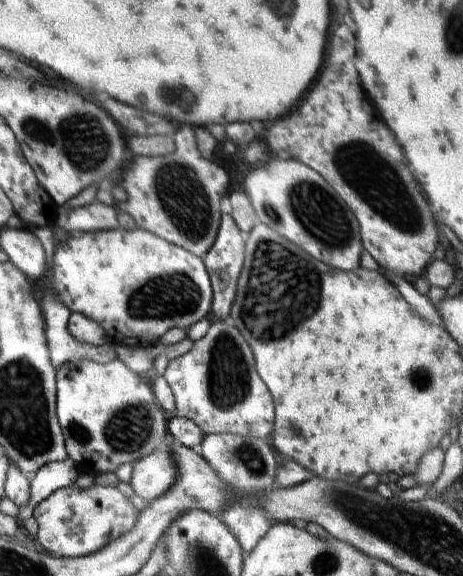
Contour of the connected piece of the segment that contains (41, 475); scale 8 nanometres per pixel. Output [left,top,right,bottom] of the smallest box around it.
[18,457,81,523]

